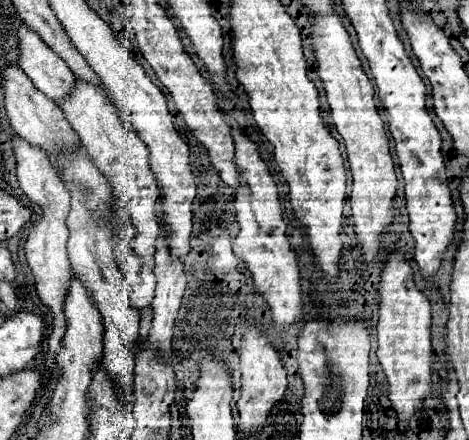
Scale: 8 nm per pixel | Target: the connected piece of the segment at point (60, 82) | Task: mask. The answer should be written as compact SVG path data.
M25 25L19 29L19 51L21 69L41 93L45 93L55 103L63 101L71 93L75 87L75 75L67 63Z

